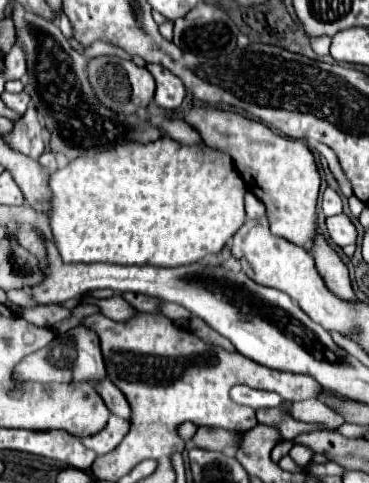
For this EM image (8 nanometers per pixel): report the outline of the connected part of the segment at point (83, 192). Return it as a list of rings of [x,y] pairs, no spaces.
[[[160,137],[158,141],[152,143],[136,143],[128,141],[128,145],[118,145],[112,151],[96,153],[92,157],[78,157],[76,161],[70,161],[66,167],[58,169],[56,173],[50,175],[50,189],[54,193],[52,201],[52,213],[50,213],[50,225],[54,233],[56,247],[62,255],[64,261],[68,263],[118,263],[118,265],[156,265],[156,267],[176,267],[176,265],[190,265],[206,255],[220,253],[220,249],[226,245],[226,241],[244,225],[246,221],[246,211],[244,211],[244,195],[246,195],[246,185],[240,177],[240,173],[234,167],[234,161],[228,153],[208,147],[206,143],[198,145],[184,145],[180,141],[174,141],[170,137]]]

